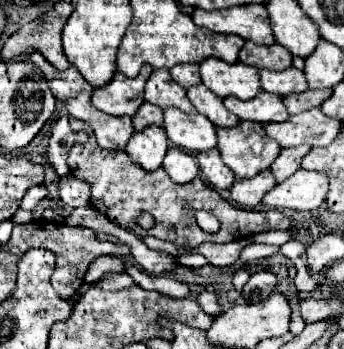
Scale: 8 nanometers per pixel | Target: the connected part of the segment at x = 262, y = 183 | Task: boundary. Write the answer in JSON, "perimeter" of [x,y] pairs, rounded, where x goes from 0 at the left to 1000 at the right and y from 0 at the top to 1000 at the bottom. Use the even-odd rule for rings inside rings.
{"perimeter":[[[770,487],[770,493],[747,499],[747,504],[735,504],[735,510],[683,516],[683,527],[672,533],[672,567],[695,590],[741,596],[747,585],[759,585],[770,550],[794,544],[799,527],[805,527],[805,516],[788,499],[788,487]]]}

